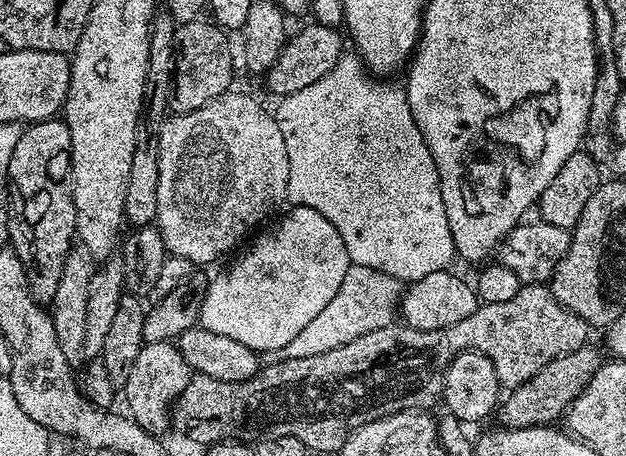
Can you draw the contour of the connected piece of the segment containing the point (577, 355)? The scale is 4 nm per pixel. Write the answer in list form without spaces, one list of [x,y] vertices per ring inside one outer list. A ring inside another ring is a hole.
[[[584,345],[577,351],[553,358],[525,384],[514,387],[500,400],[499,416],[501,415],[502,423],[500,426],[505,429],[519,427],[536,429],[544,423],[551,422],[552,419],[560,420],[569,410],[571,401],[575,401],[575,397],[584,389],[590,377],[601,368],[602,362],[603,356],[591,345]]]

